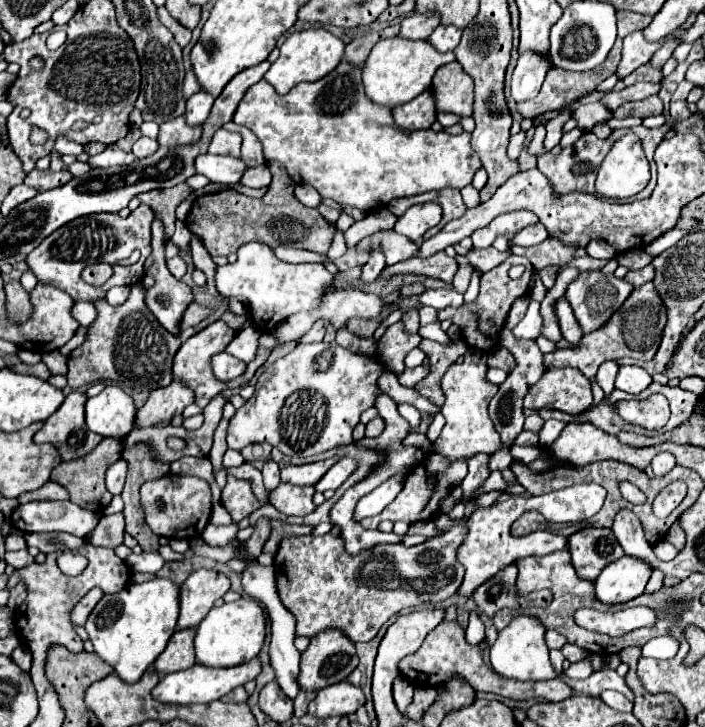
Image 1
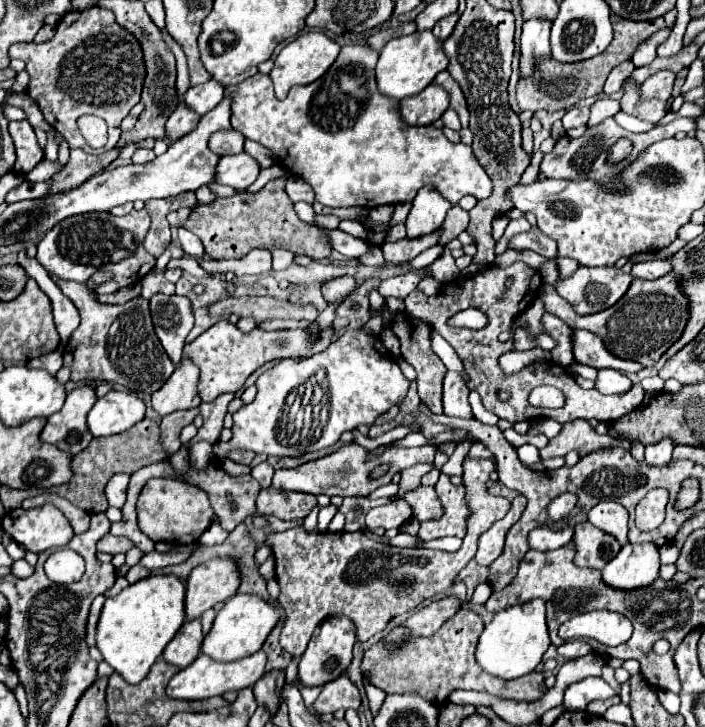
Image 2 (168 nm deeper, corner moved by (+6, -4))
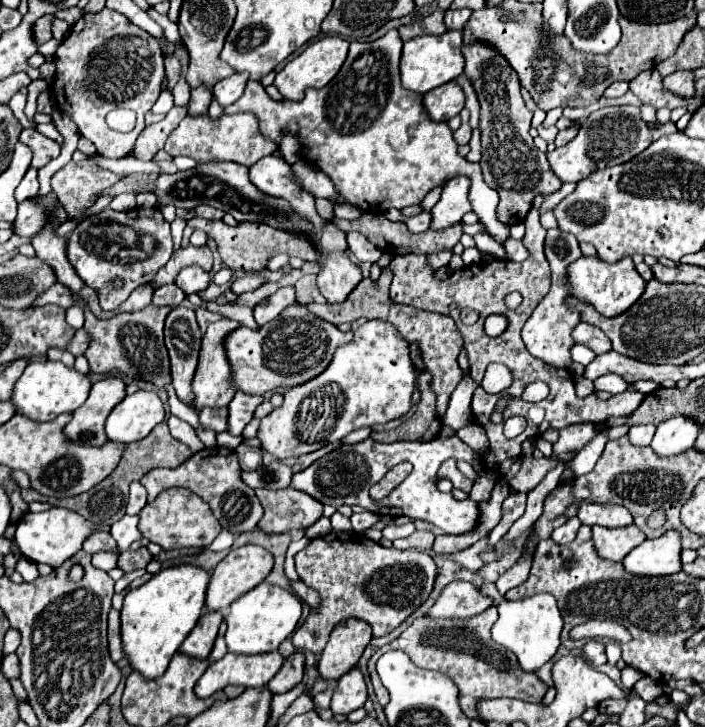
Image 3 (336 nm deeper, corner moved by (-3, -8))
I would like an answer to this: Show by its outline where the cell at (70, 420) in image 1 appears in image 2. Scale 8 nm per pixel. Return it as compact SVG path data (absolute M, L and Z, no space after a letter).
M92 384L74 388L68 394L62 410L48 418L40 438L48 444L56 444L70 454L78 454L80 450L84 450L84 446L88 446L92 440L92 434L86 426L86 414L96 404L96 400L98 396Z

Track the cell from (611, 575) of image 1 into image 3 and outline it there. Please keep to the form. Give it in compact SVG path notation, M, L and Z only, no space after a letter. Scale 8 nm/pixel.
M671 530L671 532L665 532L661 538L645 540L637 548L633 548L633 552L623 558L623 568L635 576L669 576L681 570L679 554L681 554L681 540L679 540L679 534Z

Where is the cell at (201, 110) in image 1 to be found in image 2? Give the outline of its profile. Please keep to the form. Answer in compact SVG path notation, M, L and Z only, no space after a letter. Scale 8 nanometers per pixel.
M208 80L208 82L200 84L200 86L192 86L184 94L186 104L192 110L196 110L198 114L210 112L222 98L224 98L224 86L218 80Z

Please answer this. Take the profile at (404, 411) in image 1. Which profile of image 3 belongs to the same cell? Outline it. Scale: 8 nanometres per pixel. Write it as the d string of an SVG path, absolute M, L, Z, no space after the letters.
M367 320L357 332L355 338L335 350L331 364L315 378L287 388L283 392L283 404L273 408L271 414L261 418L257 438L261 440L261 450L283 460L289 456L303 456L315 452L331 442L339 442L349 432L357 428L373 428L377 424L387 424L405 416L411 408L411 392L415 386L415 366L409 358L409 344L403 336L383 320Z

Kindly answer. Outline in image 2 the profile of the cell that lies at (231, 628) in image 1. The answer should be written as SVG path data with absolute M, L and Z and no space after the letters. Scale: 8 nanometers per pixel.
M238 592L216 614L214 626L202 642L202 654L210 656L214 660L222 660L222 662L230 662L230 660L234 662L244 656L250 656L262 648L264 640L268 638L272 628L278 624L278 620L280 620L280 612L276 606L272 606L270 602L262 600L256 594Z

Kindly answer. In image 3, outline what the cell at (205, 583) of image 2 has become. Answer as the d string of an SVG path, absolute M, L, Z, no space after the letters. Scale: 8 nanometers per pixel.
M247 544L247 546L231 550L211 572L211 580L209 580L209 586L207 586L207 598L205 598L205 608L209 612L229 608L239 596L243 596L245 592L249 592L257 584L261 584L267 578L267 574L271 572L271 568L273 568L273 556L261 546Z

